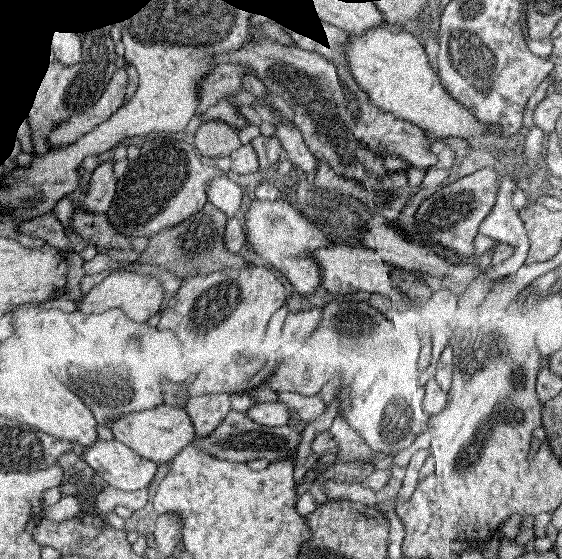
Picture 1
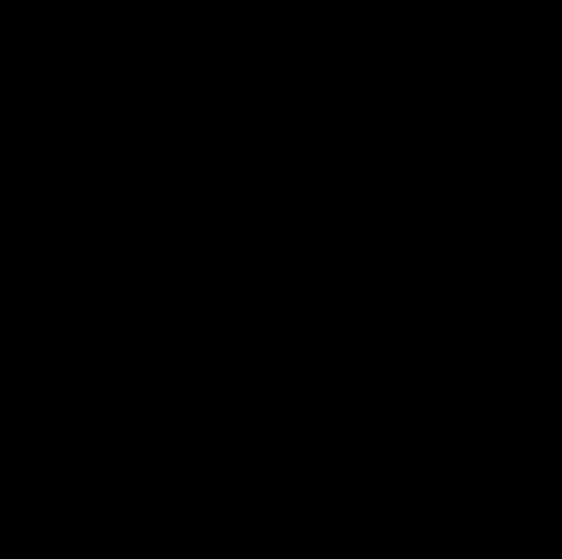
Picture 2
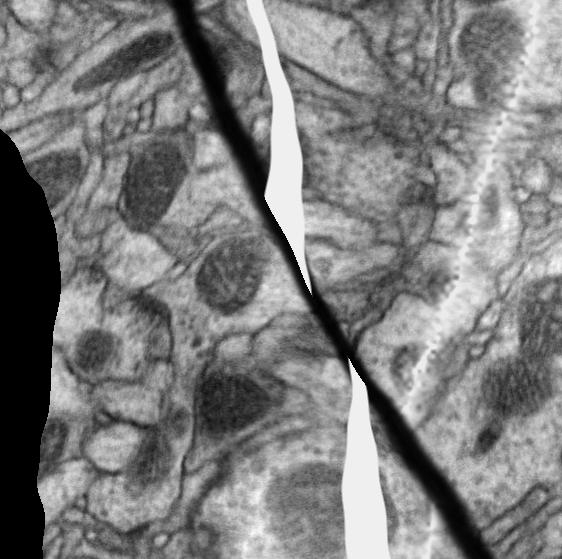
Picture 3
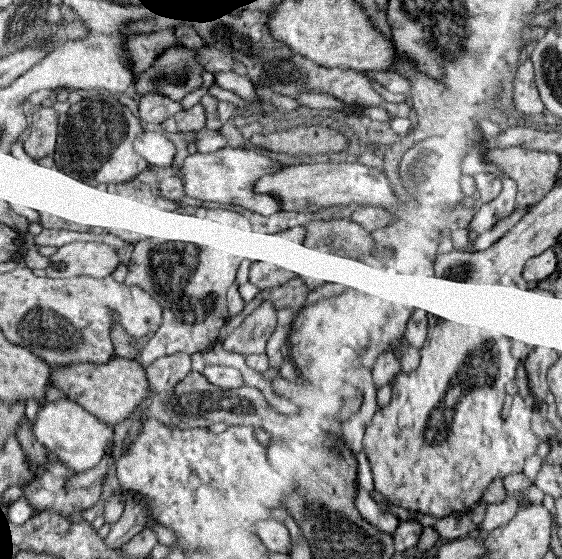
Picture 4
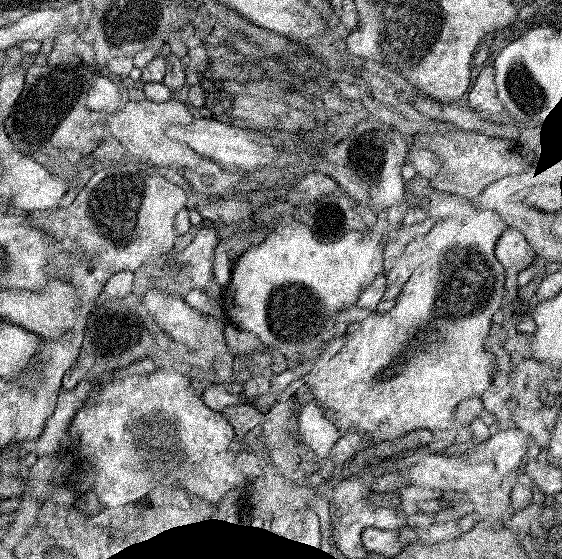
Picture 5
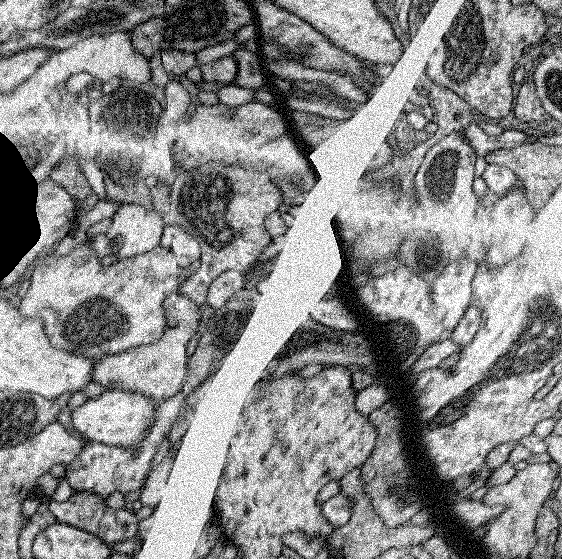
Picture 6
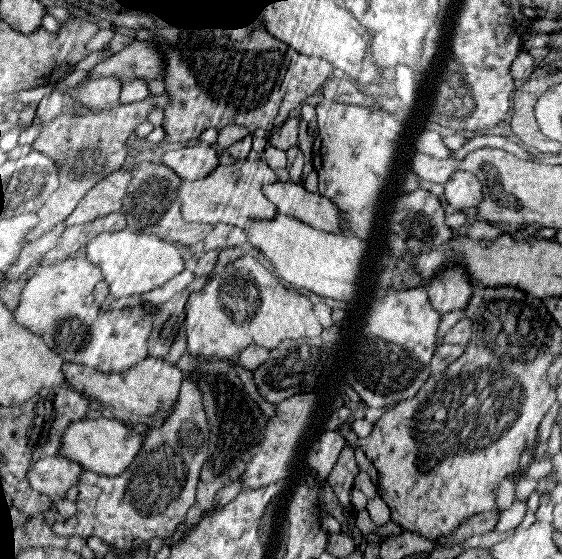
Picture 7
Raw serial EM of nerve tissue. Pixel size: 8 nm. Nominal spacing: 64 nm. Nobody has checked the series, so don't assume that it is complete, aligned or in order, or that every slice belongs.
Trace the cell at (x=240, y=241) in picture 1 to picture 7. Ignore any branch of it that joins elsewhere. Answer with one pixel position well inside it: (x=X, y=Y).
(x=221, y=237)

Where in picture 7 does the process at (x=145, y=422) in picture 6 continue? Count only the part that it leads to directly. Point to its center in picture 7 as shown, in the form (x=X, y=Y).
(x=103, y=447)

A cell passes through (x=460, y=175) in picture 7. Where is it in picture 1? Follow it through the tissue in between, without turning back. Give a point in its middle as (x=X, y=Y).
(x=504, y=251)

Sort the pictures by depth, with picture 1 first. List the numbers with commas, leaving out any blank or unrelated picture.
1, 4, 6, 5, 3, 7

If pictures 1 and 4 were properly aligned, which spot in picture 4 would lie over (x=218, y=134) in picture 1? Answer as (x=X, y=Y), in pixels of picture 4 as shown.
(x=161, y=96)

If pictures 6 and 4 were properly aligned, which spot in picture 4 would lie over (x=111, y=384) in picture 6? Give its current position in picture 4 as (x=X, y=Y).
(x=60, y=388)

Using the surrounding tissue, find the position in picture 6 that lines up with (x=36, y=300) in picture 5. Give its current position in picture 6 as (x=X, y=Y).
(x=141, y=354)

